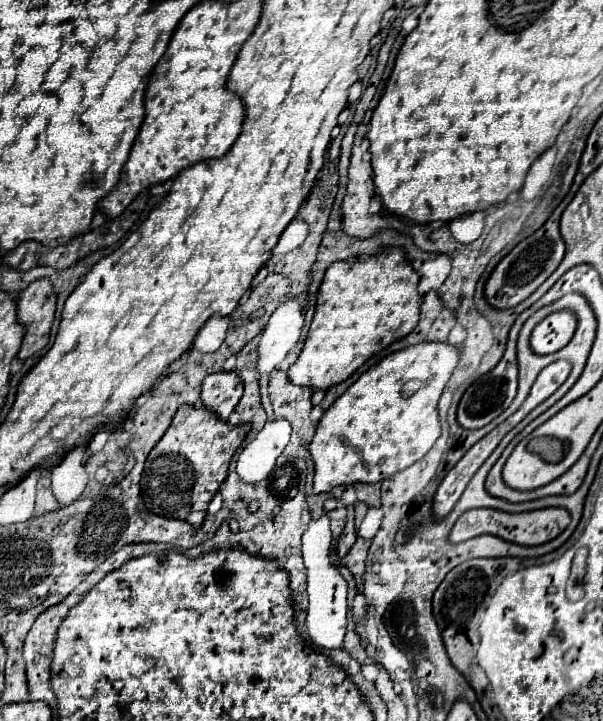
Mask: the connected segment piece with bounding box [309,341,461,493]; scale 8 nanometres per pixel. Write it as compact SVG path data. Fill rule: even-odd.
M427 341L417 343L411 347L405 347L401 351L395 351L387 357L383 357L379 363L369 367L341 397L335 399L335 403L323 413L315 437L309 445L309 453L315 463L315 477L313 477L313 491L323 493L329 491L335 485L355 485L359 483L377 483L387 479L389 475L413 465L419 461L437 441L441 435L439 425L439 411L437 401L453 373L453 369L459 363L459 349L451 343L441 341ZM411 379L421 381L421 389L415 391L409 397L403 397L403 385Z

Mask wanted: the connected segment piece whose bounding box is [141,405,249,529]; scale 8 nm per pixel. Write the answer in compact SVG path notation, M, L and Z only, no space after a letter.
M179 407L169 429L147 457L145 475L141 477L145 507L155 515L183 519L195 529L201 527L207 515L207 505L227 477L231 457L243 443L241 439L245 439L247 431L247 425L229 429L227 423L219 421L205 407Z

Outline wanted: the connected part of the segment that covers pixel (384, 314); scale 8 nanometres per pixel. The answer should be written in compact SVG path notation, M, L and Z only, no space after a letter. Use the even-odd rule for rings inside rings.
M383 247L367 259L355 257L329 265L319 285L317 307L305 347L289 367L291 383L329 389L345 381L373 353L411 333L419 321L421 307L417 283L419 275L399 247Z

